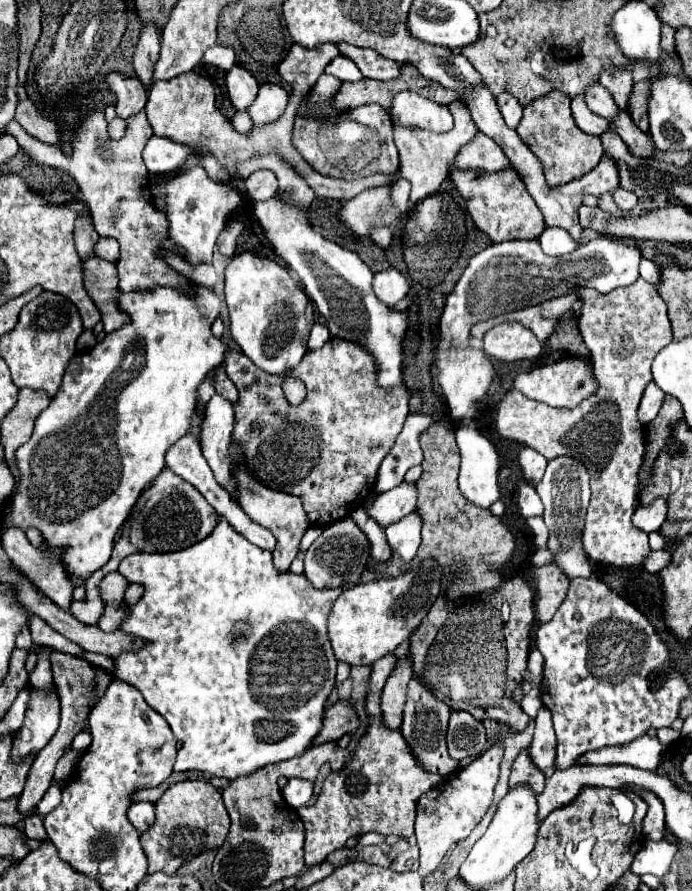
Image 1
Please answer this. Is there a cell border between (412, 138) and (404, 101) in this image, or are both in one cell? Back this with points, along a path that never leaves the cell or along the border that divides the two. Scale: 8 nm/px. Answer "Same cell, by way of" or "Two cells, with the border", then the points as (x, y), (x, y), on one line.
Two cells, with the border (394, 125), (403, 126), (403, 128), (416, 128), (420, 131), (429, 131), (430, 133), (437, 134), (450, 132), (454, 128), (454, 118), (448, 105)

